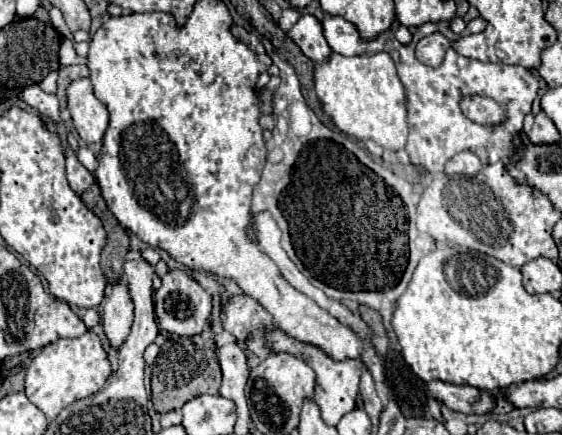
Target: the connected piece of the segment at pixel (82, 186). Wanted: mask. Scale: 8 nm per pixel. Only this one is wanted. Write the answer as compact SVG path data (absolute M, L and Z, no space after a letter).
M67 148L67 168L69 168L69 170L67 170L69 186L71 186L77 194L83 194L83 192L95 182L93 174L87 172L87 170L79 164L79 160L77 160L77 156L73 154L71 148Z

